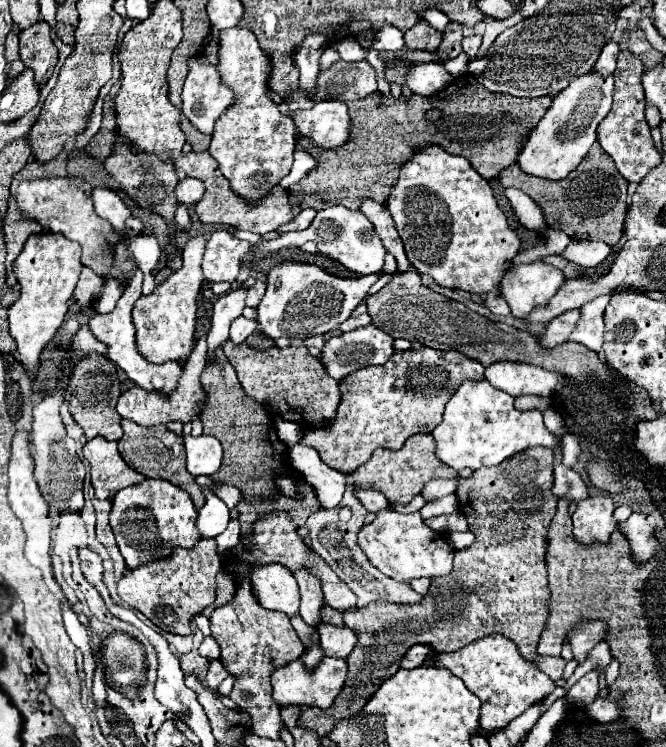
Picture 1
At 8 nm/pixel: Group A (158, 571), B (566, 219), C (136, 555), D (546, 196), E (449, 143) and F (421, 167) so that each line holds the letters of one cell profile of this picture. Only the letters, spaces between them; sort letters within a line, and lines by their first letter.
A
B D
C
E
F

